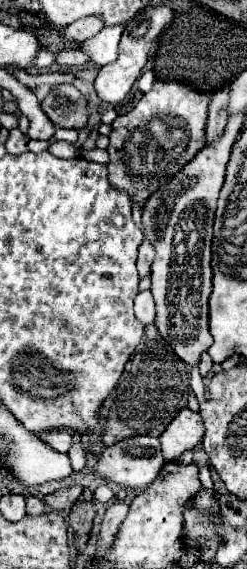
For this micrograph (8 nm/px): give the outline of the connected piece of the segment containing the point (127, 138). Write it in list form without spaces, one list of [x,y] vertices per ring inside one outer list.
[[[156,81],[152,91],[146,93],[140,103],[126,115],[118,117],[112,123],[112,133],[110,133],[110,163],[108,163],[108,171],[110,171],[110,183],[122,191],[128,191],[130,197],[134,197],[138,201],[138,205],[142,205],[142,199],[146,199],[146,195],[150,195],[150,191],[154,191],[154,187],[158,187],[162,181],[168,179],[168,175],[174,175],[180,171],[180,167],[184,167],[204,145],[206,145],[206,121],[208,121],[208,103],[210,97],[206,93],[198,93],[182,83],[174,83],[174,81]]]

